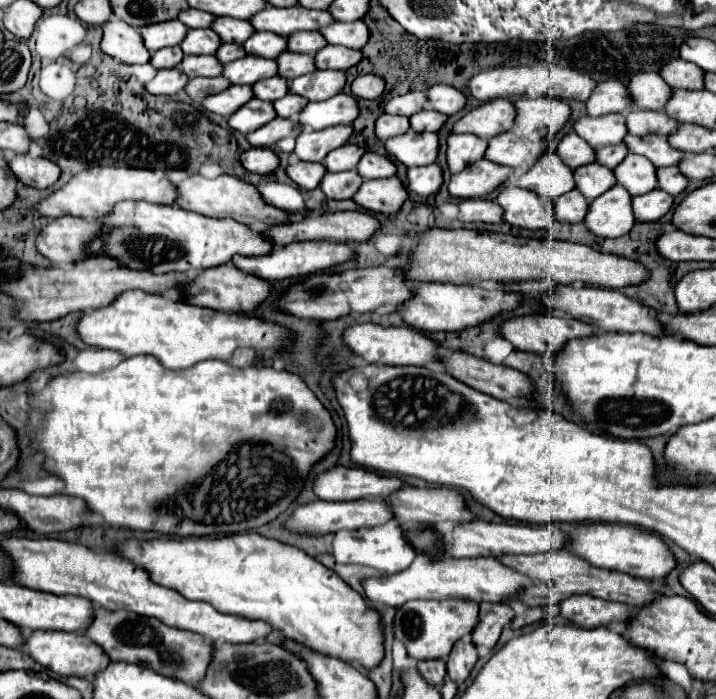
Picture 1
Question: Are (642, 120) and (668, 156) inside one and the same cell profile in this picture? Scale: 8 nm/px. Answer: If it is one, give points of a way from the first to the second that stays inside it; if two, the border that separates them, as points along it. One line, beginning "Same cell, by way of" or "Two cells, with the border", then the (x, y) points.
Two cells, with the border (628, 133), (633, 134), (634, 136), (647, 136), (648, 134), (657, 134), (668, 137)

